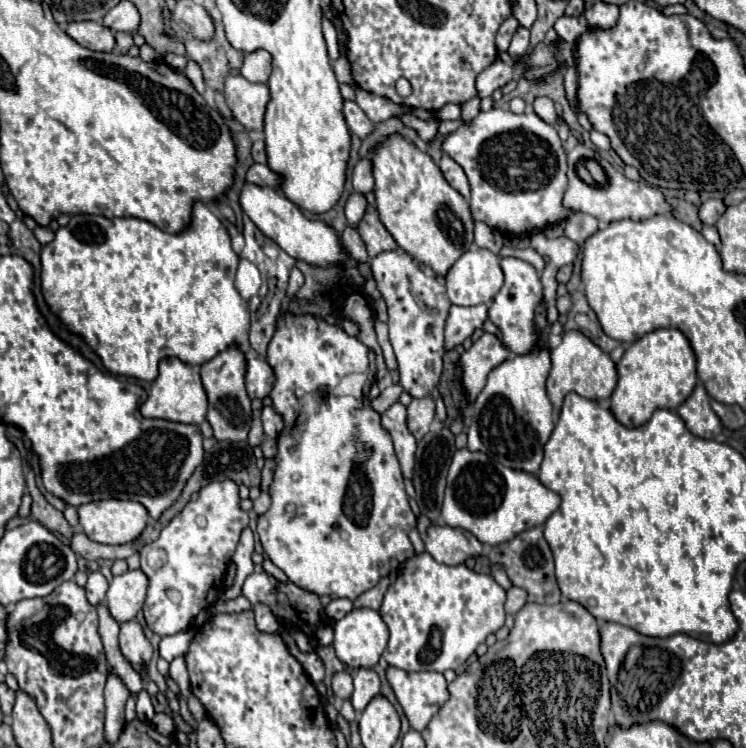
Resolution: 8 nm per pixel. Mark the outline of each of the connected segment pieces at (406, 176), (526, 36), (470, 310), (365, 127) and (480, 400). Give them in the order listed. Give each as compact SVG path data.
M392 134L374 154L374 192L382 224L396 240L398 248L416 262L424 262L438 278L444 278L452 264L474 246L474 220L470 204L442 176L432 158Z
M518 28L518 32L514 34L512 42L510 42L510 48L508 48L508 54L514 62L522 60L526 54L528 54L528 48L530 48L530 32L526 28Z
M476 304L476 306L450 306L448 318L446 318L446 338L444 348L452 350L460 346L466 338L474 334L474 330L480 330L482 324L488 320L488 306Z
M344 102L344 118L346 118L350 132L360 138L366 138L368 134L374 132L374 122L368 120L368 116L364 116L364 112L360 112L356 102Z
M546 326L534 348L528 354L516 354L508 360L504 360L500 366L496 366L486 380L484 390L478 394L476 402L472 404L472 422L468 426L468 450L472 452L484 452L488 458L512 468L522 470L528 474L536 474L542 464L542 442L548 440L554 428L554 408L546 394L546 378L550 372L550 326Z

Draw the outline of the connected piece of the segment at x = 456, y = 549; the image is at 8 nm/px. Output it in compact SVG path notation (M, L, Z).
M430 526L428 536L424 540L426 552L442 564L458 566L464 564L466 558L482 556L482 542L466 530L450 528L450 526Z

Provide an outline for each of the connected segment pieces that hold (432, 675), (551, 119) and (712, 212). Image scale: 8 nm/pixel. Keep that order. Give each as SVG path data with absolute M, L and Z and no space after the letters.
M390 666L386 678L410 722L410 726L422 732L430 718L444 706L448 700L446 678L436 672L404 672Z
M536 98L534 100L534 112L548 124L556 122L556 110L554 110L554 102L550 98Z
M712 198L712 200L706 200L702 206L700 206L700 220L704 224L716 224L718 216L726 210L726 204L724 200L720 198Z

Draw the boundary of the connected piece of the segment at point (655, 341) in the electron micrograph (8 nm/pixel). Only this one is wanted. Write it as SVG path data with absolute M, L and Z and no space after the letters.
M658 328L636 342L624 352L618 368L618 386L612 394L610 410L620 424L634 428L650 420L656 408L676 410L692 394L696 386L696 356L688 338L678 328Z

